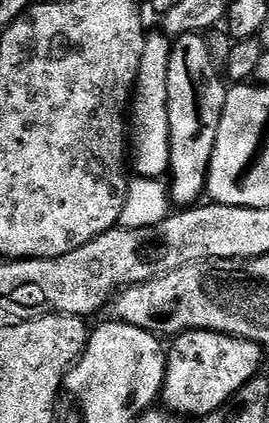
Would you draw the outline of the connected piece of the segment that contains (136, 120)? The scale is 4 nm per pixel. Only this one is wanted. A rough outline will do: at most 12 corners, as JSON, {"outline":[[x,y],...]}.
{"outline":[[146,36],[131,94],[131,169],[168,174],[168,36]]}

